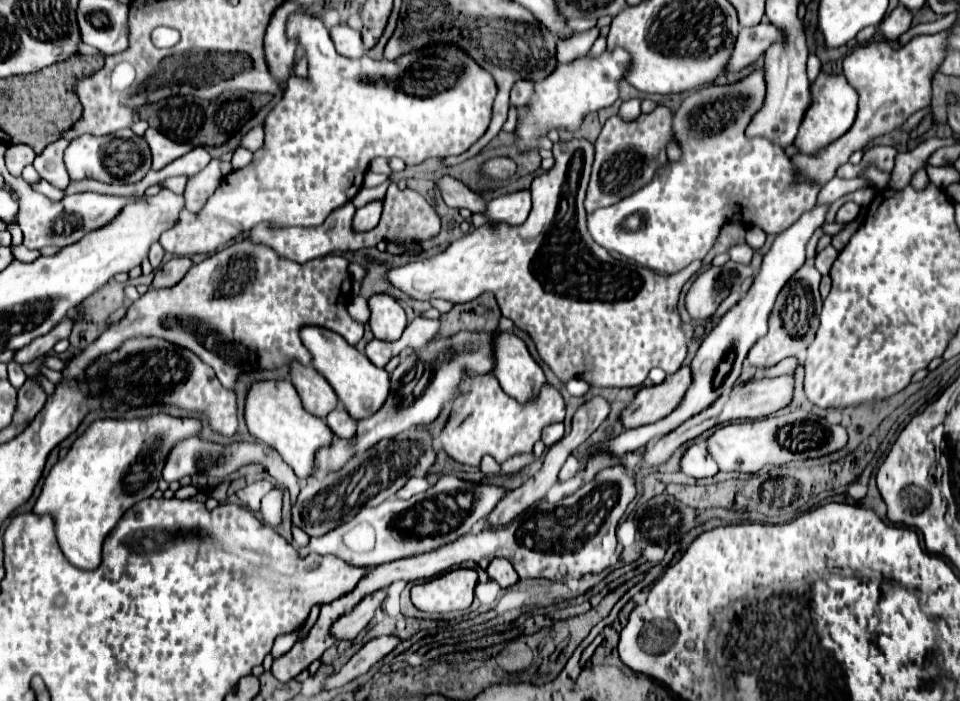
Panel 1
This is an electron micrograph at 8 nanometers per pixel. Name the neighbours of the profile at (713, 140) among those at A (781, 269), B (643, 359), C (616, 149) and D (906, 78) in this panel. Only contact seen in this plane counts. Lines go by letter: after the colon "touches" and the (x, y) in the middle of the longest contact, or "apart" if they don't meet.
A: touches (796, 219)
B: touches (631, 258)
C: touches (630, 193)
D: touches (802, 175)

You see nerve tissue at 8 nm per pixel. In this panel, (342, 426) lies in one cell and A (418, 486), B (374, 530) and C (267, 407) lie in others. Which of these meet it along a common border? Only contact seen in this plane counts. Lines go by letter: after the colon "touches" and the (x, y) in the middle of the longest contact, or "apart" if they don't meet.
A: apart
B: apart
C: touches (329, 427)

